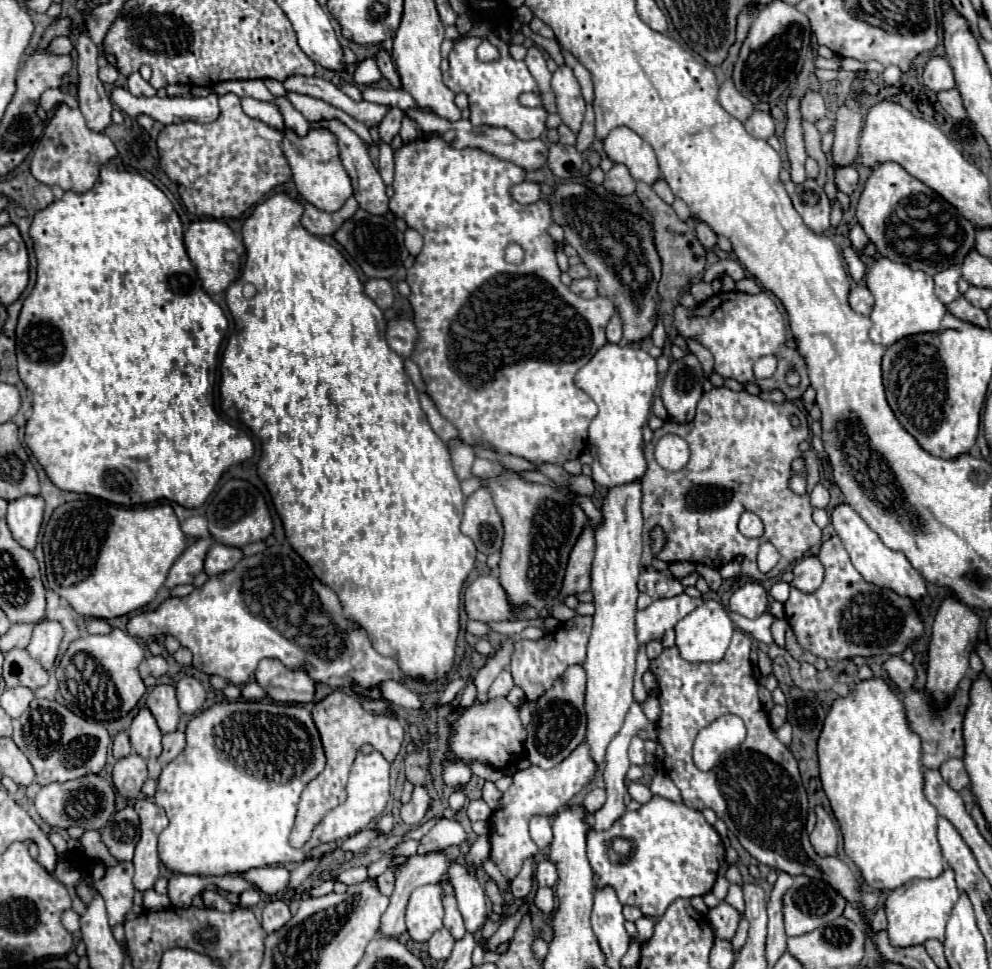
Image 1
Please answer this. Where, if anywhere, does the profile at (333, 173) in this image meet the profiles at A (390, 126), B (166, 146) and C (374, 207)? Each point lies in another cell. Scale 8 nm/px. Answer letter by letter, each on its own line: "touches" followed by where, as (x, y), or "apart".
A: apart
B: touches (285, 156)
C: touches (339, 153)

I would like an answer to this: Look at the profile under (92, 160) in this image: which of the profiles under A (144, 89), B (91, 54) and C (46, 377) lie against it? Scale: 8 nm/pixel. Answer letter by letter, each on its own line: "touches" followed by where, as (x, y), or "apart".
A: apart
B: touches (87, 124)
C: touches (88, 189)

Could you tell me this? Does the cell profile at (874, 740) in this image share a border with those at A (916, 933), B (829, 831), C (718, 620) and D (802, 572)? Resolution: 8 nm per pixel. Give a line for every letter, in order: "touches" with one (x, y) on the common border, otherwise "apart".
A: touches (919, 878)
B: touches (837, 826)
C: apart
D: apart

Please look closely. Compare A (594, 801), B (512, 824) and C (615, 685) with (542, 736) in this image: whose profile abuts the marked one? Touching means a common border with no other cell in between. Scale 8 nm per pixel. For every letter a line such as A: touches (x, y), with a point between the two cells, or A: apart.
A: apart
B: touches (559, 762)
C: touches (584, 702)

